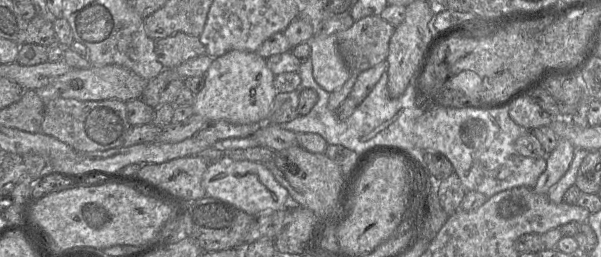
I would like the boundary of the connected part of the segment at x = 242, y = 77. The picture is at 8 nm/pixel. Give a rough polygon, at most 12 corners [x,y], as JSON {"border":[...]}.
{"border":[[256,52],[213,58],[193,113],[269,121],[275,75]]}

